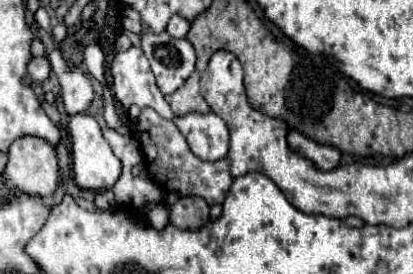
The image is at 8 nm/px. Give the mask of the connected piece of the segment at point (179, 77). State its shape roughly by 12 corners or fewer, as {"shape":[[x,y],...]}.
{"shape":[[143,31],[159,89],[177,91],[195,69],[187,39]]}

